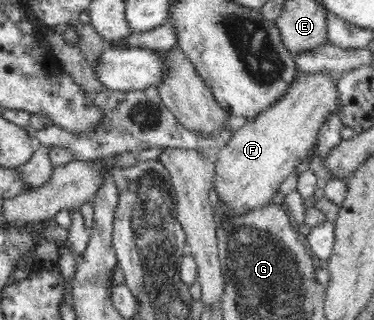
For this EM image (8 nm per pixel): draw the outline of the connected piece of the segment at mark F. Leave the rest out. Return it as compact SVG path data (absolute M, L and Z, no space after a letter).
M298 72L297 75L297 81L291 85L287 96L282 95L255 119L248 120L245 126L231 137L229 143L214 158L216 175L213 189L215 189L221 203L225 204L233 213L242 214L247 210L260 208L269 203L285 179L295 172L299 162L306 161L312 156L321 128L327 122L330 114L342 110L337 89L338 83L335 82L335 78L331 74L317 72L310 75L307 72Z

